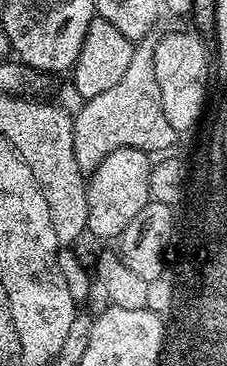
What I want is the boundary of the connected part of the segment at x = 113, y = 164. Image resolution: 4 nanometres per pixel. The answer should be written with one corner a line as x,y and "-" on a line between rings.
114,149
110,157
102,161
87,176
88,188
88,229
87,234
96,239
119,240
124,230
142,213
142,209
150,202
152,186
150,173
152,165
148,163
148,152
138,149

